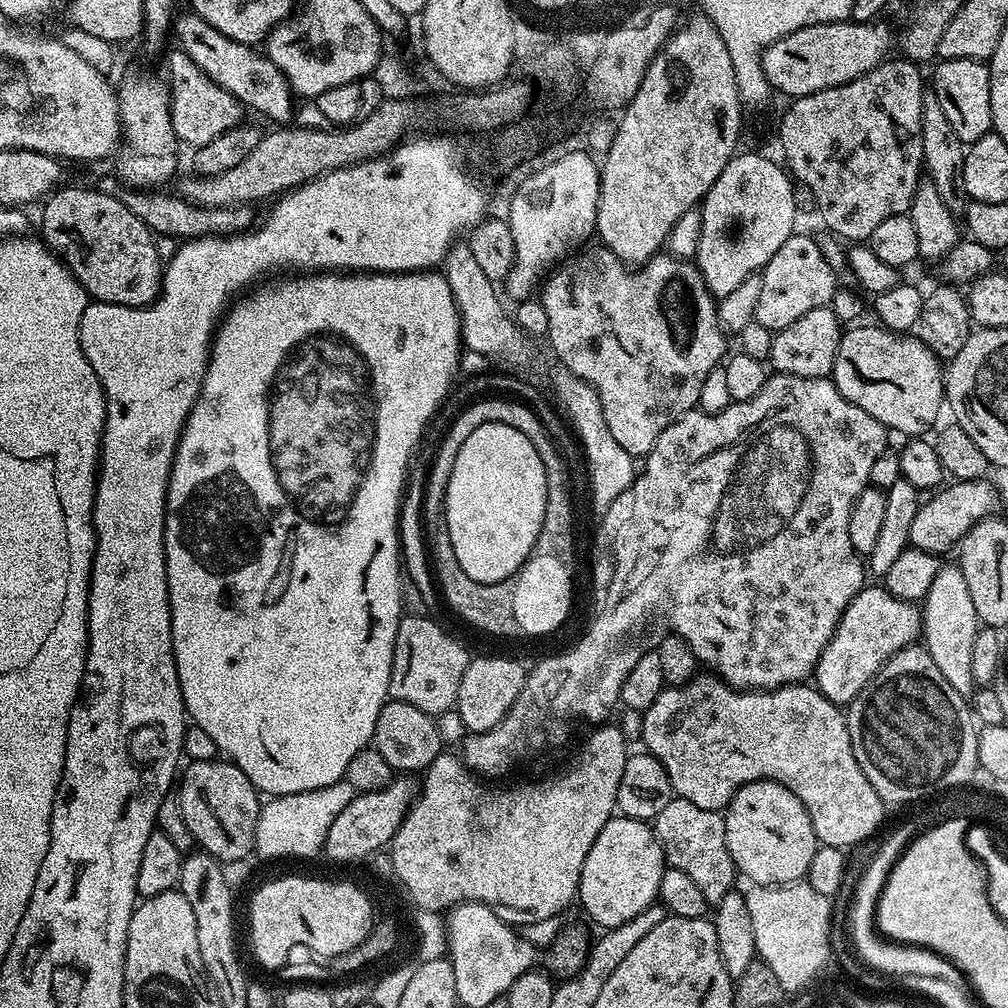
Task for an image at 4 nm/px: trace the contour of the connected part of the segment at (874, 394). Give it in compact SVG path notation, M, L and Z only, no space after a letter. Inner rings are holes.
M852 326L852 328L843 333L838 342L838 354L834 358L834 366L830 373L830 379L835 384L837 390L842 394L842 398L846 398L848 404L858 406L862 410L866 410L866 414L870 414L870 418L874 418L877 424L883 424L885 429L891 430L893 433L901 432L901 437L904 438L916 438L931 426L936 420L936 415L939 414L940 408L945 407L946 401L944 399L944 373L945 369L942 367L942 361L940 357L928 348L928 345L923 344L915 335L901 334L899 332L889 332L887 328L883 326L875 326L876 328L856 328L860 326Z

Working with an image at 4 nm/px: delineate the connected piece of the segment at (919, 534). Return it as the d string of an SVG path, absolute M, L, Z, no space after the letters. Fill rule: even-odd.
M987 479L957 480L941 487L933 494L930 502L920 506L914 514L914 523L910 526L909 545L923 552L941 554L947 548L955 549L960 539L980 520L987 520L998 508L997 492ZM949 487L949 488L948 488Z

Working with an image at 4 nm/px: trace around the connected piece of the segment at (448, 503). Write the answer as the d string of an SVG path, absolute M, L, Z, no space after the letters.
M500 418L495 420L485 419L474 430L473 434L470 435L470 438L467 438L466 442L462 443L462 448L459 450L458 456L454 461L453 473L450 474L448 489L445 494L445 522L448 526L447 543L454 546L455 557L458 558L458 563L462 566L463 570L466 570L466 574L474 578L476 582L489 586L499 586L503 580L514 576L517 570L528 560L534 542L542 530L542 518L546 509L546 472L543 469L542 460L534 448L534 443L531 442L530 437L526 433L516 428L515 423L508 422L508 424L503 424L502 420Z

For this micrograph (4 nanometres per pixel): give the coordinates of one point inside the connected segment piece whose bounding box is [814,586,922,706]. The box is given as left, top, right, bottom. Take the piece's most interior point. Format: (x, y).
(876, 625)

